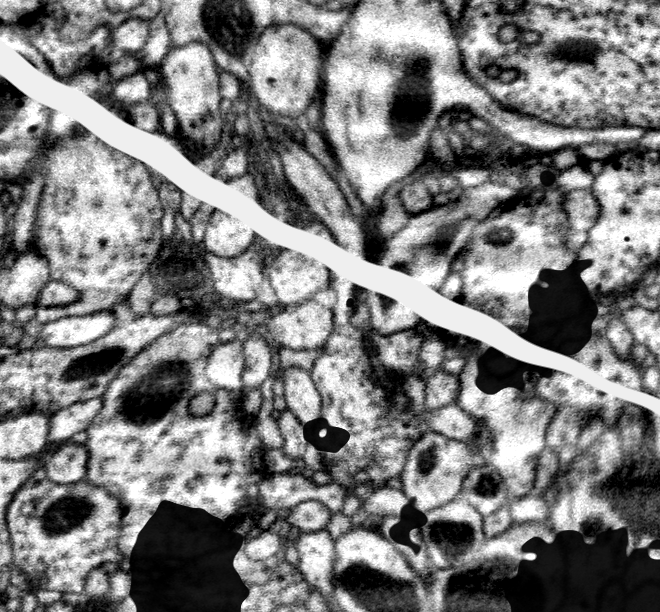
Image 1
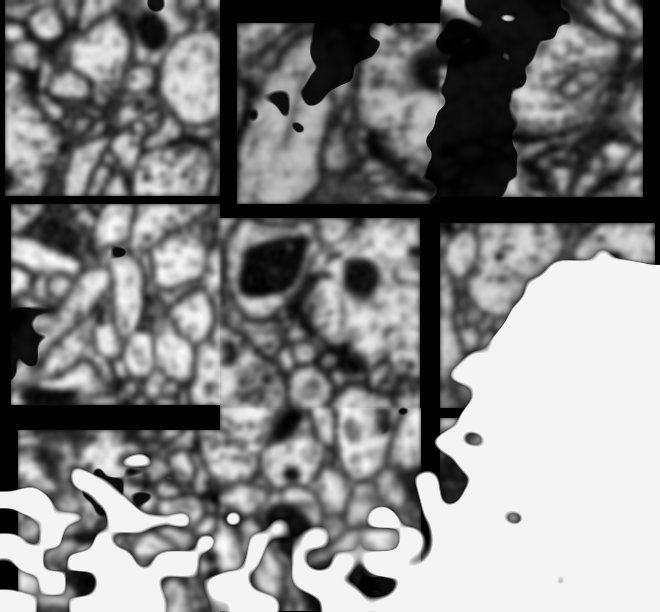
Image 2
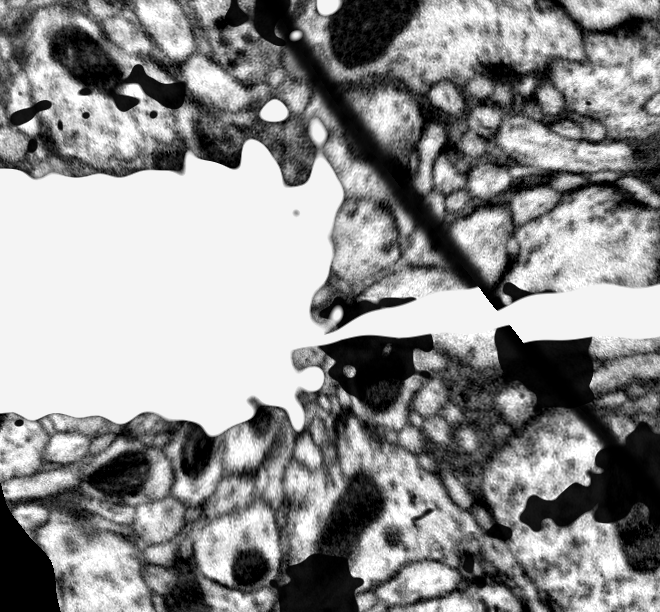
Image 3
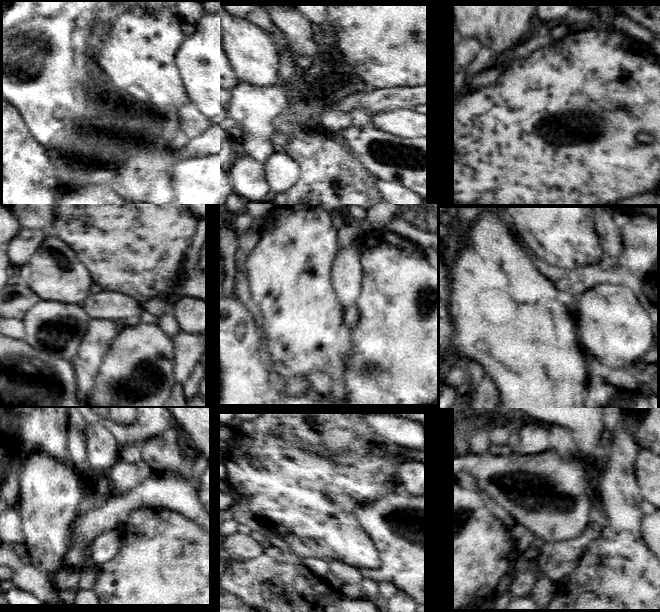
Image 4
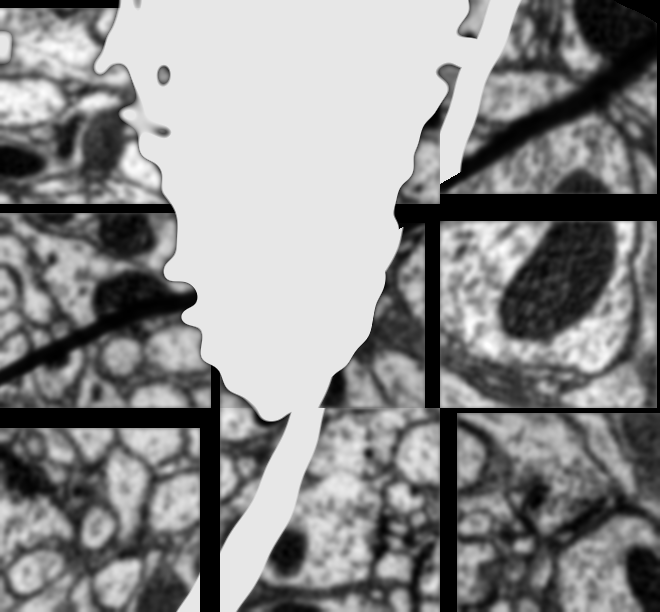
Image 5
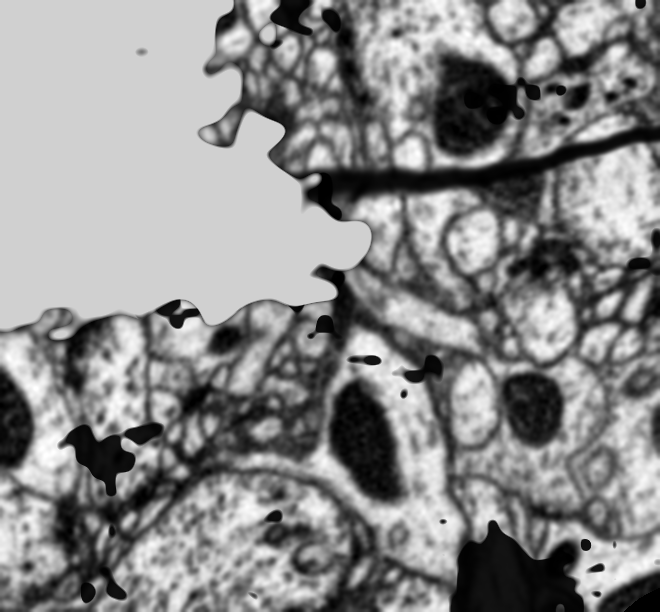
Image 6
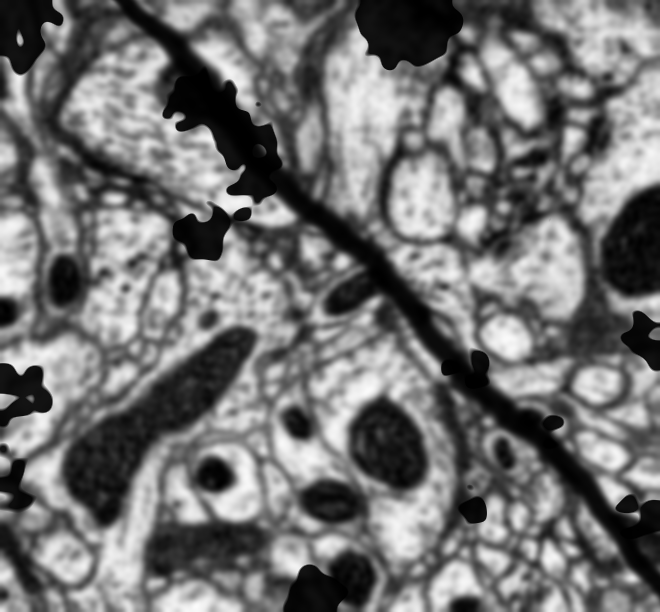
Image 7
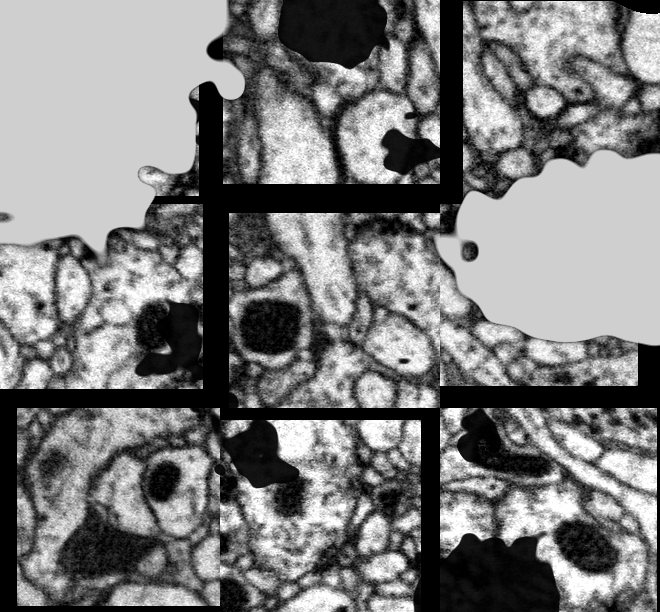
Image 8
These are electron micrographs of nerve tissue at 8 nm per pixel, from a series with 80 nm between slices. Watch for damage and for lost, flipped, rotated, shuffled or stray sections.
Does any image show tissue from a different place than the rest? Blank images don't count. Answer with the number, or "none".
none

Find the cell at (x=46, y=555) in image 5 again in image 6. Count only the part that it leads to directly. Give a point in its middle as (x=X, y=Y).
(x=548, y=55)

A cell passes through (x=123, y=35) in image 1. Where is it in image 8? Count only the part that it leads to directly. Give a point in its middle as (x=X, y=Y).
(x=543, y=102)

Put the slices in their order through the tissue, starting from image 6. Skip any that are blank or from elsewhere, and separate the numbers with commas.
6, 1, 4, 2, 8, 3, 7, 5

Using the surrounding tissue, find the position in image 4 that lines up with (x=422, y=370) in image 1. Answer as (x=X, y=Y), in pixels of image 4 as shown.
(x=538, y=589)

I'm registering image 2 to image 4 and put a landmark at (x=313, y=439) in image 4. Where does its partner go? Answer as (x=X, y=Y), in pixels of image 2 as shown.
(x=63, y=379)

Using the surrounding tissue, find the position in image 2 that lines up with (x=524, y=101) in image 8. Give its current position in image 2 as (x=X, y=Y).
(x=70, y=20)

